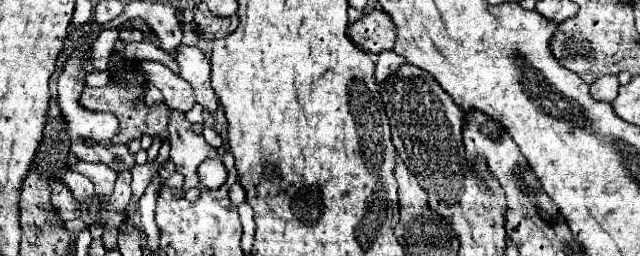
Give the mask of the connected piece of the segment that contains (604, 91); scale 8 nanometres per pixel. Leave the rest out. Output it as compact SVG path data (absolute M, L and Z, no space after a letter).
M603 75L601 79L597 79L591 85L591 93L597 101L607 101L611 103L617 97L617 89L619 89L619 81L617 75Z

